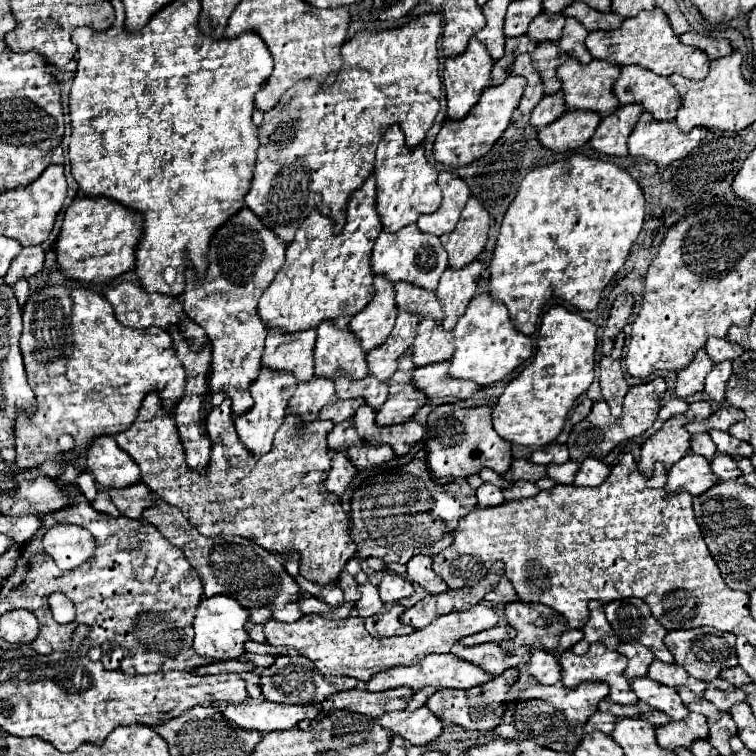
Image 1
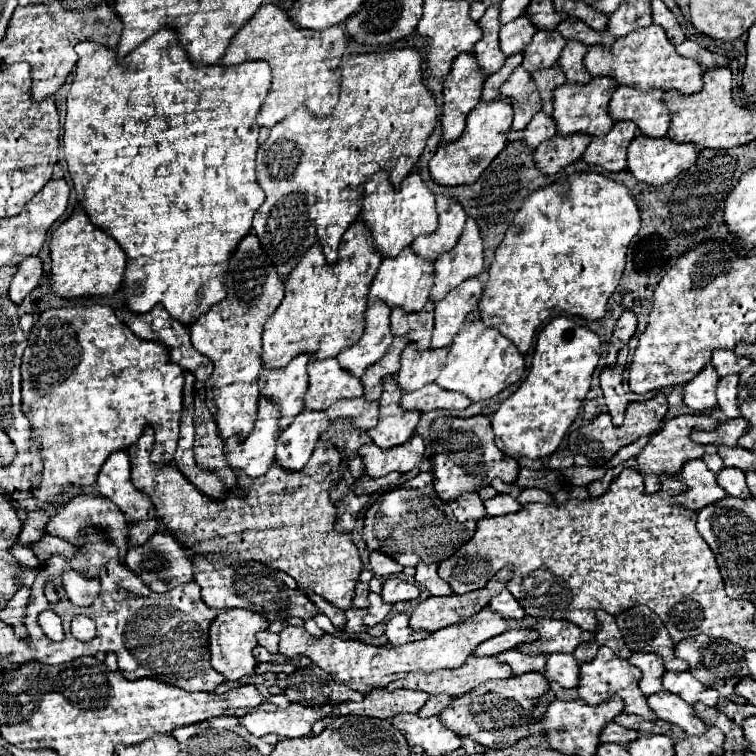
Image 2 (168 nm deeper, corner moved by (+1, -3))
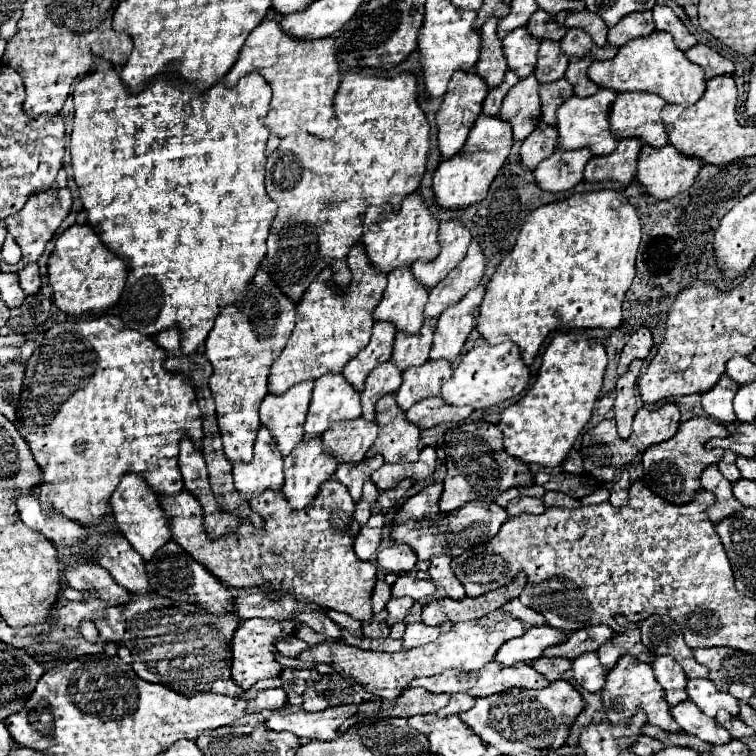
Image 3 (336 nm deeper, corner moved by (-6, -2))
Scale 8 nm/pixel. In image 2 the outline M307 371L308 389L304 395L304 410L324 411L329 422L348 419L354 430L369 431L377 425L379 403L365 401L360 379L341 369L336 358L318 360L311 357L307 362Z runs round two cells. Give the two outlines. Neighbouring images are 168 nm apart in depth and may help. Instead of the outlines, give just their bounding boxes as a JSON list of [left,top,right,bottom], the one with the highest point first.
[[304,358,363,411],[324,396,379,431]]

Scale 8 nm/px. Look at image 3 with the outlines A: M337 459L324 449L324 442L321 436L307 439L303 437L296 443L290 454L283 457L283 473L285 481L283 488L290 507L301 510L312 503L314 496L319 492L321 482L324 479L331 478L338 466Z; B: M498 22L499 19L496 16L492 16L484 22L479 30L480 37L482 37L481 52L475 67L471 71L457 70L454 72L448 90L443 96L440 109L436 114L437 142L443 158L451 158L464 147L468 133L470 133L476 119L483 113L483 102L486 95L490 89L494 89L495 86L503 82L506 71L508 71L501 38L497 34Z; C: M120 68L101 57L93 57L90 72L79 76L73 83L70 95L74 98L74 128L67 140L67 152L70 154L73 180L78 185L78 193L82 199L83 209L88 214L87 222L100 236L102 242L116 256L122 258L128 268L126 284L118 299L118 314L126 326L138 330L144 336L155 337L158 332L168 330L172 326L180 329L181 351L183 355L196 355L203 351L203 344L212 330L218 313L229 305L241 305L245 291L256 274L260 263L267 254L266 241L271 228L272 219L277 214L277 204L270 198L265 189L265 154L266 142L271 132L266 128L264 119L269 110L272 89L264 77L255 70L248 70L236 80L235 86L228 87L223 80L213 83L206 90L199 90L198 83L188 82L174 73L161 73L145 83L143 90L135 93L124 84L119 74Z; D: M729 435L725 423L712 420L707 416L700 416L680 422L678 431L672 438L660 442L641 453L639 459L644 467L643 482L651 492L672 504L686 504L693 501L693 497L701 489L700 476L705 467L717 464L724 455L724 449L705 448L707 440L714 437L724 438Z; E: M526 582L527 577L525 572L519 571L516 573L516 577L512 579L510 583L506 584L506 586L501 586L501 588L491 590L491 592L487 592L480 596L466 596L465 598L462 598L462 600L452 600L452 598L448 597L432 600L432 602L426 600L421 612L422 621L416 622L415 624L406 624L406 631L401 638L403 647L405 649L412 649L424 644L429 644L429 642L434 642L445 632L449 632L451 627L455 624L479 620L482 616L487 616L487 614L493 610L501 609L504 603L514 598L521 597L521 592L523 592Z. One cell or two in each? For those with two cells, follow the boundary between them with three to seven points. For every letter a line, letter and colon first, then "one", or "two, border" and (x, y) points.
A: one
B: two, border (472, 70), (482, 78), (490, 88)
C: one
D: one
E: two, border (421, 621), (432, 626), (445, 622), (453, 624)

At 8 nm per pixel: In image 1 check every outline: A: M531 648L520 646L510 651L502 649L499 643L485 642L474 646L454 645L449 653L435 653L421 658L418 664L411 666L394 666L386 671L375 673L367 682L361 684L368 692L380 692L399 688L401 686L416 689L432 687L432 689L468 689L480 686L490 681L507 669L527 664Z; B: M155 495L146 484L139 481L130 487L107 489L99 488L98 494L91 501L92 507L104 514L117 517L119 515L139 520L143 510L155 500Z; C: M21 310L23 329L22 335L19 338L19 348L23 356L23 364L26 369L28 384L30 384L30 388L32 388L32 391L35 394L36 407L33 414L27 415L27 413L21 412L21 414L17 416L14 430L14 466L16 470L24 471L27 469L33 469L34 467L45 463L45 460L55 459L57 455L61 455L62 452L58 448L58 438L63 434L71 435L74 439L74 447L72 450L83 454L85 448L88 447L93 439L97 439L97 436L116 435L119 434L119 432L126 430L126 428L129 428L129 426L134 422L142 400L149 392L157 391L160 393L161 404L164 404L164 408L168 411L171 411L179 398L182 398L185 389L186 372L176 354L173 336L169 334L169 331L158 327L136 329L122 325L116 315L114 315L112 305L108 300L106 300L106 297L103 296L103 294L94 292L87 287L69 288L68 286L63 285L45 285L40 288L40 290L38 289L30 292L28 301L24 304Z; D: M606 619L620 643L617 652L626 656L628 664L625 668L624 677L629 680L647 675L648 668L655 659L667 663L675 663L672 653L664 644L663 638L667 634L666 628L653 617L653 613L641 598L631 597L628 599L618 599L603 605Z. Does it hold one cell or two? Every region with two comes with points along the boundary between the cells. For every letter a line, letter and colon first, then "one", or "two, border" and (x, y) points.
A: two, border (448, 653), (453, 653), (457, 657), (477, 664), (492, 677)
B: two, border (107, 489), (109, 498), (120, 514)
C: one
D: two, border (621, 641), (642, 643), (655, 658)

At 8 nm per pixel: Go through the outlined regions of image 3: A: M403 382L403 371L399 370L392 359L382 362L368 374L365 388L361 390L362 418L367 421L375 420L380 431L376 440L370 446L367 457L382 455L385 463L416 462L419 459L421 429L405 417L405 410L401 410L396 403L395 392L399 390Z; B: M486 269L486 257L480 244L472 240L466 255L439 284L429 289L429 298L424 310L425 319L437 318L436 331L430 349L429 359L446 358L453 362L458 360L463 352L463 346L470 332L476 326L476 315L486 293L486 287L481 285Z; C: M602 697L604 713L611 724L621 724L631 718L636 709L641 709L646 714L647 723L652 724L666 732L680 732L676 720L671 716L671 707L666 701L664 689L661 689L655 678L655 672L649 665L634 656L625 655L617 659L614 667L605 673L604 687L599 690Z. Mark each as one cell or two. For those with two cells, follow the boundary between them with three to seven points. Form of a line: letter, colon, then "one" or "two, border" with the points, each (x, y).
A: two, border (394, 393), (384, 393), (377, 400), (374, 406), (375, 419)
B: two, border (480, 285), (475, 285), (458, 300), (449, 305), (437, 319)
C: one

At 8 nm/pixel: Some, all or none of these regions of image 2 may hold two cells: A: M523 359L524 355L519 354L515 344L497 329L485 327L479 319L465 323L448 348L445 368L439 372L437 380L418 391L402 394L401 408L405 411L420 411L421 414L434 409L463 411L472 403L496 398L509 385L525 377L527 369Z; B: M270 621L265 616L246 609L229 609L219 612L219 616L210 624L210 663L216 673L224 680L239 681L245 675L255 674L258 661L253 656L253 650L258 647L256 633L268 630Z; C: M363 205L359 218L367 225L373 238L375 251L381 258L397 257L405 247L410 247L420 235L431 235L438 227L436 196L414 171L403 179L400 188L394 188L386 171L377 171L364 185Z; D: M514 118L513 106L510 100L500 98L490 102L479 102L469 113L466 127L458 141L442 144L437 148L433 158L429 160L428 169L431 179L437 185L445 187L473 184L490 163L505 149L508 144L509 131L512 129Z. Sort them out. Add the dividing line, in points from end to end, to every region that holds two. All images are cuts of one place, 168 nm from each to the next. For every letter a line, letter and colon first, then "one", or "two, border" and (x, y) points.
A: two, border (434, 383), (448, 390), (458, 391), (472, 402)
B: one
C: one
D: one

